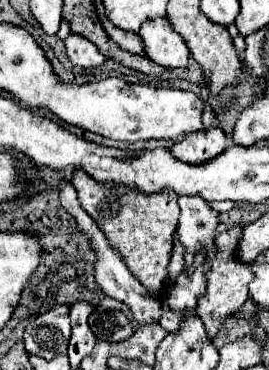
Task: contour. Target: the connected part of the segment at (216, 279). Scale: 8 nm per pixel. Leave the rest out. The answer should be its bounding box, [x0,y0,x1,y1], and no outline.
[196,228,252,338]

